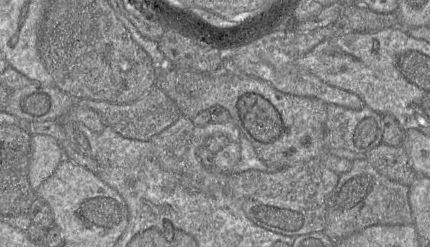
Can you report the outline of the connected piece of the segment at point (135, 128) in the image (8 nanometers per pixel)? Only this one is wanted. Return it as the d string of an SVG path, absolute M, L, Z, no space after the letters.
M154 86L138 100L127 104L87 99L75 100L75 104L97 112L106 126L111 127L124 138L137 141L151 140L152 137L161 133L181 117L176 104L158 86Z

